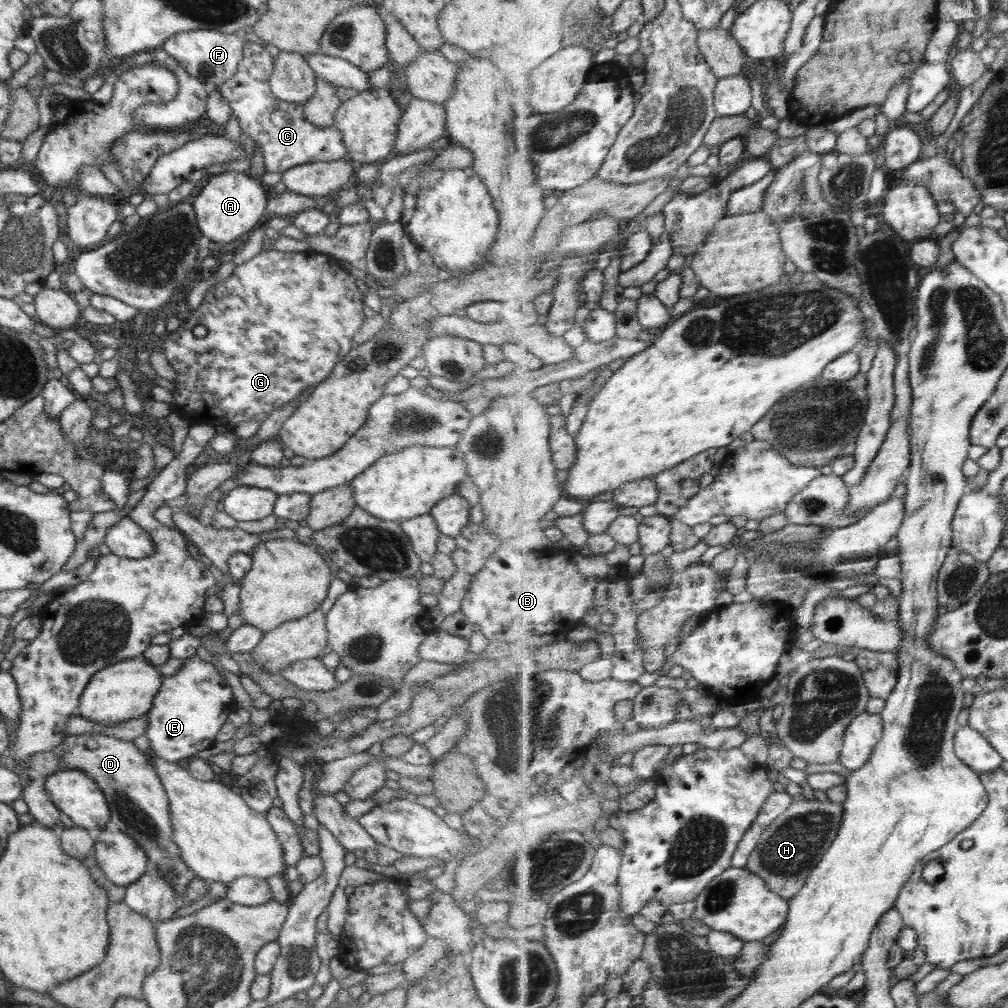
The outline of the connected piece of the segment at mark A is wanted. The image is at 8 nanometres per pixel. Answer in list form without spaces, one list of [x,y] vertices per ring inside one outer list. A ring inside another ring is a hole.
[[[216,169],[206,179],[206,184],[200,188],[200,194],[192,202],[200,232],[211,241],[222,245],[240,238],[243,233],[254,228],[254,224],[260,222],[262,214],[266,212],[265,189],[266,186],[253,179],[251,174]]]

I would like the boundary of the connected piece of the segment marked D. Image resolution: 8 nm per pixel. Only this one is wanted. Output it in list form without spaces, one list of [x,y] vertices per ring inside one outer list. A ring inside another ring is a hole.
[[[94,733],[68,735],[54,748],[54,752],[59,758],[60,771],[78,769],[96,782],[108,803],[111,827],[127,834],[140,848],[143,848],[150,866],[157,868],[164,875],[164,879],[168,879],[168,883],[172,885],[176,895],[184,895],[188,883],[195,878],[195,875],[182,860],[180,849],[174,842],[168,797],[158,778],[150,755],[138,750],[133,741],[124,741],[105,734]]]

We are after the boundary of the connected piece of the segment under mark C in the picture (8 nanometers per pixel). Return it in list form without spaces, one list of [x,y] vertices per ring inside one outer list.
[[[246,41],[243,45],[242,61],[236,74],[216,89],[230,105],[240,125],[240,132],[246,133],[258,143],[264,157],[265,170],[283,173],[300,164],[330,162],[346,156],[341,132],[335,125],[324,128],[314,126],[305,118],[302,104],[284,102],[272,94],[269,78],[273,70],[273,58],[269,52],[251,41]]]

